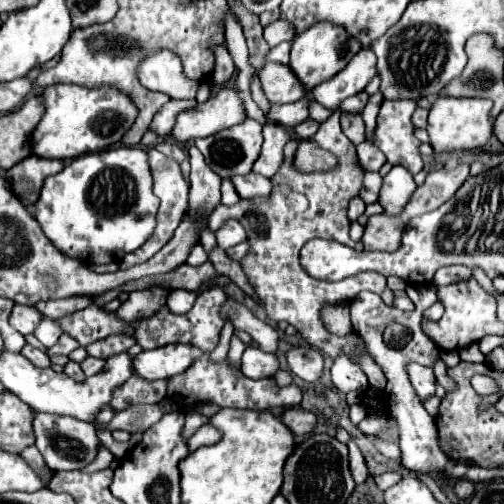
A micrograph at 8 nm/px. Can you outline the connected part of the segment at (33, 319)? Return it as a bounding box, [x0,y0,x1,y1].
[10,304,42,336]

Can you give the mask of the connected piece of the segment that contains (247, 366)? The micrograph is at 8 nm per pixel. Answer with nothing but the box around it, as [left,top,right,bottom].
[242,346,280,380]

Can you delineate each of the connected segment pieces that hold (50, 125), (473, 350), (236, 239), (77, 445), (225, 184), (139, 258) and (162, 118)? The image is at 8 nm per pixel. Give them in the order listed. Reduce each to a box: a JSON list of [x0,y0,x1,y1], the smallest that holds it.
[[30,84,136,160],[460,344,486,362],[216,220,246,248],[34,414,100,472],[222,178,240,206],[120,150,188,270],[152,100,198,136]]

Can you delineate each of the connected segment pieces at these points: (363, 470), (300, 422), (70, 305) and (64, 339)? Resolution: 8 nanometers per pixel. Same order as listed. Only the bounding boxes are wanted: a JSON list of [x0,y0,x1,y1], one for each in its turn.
[[346,438,368,484],[282,408,316,436],[36,296,94,318],[48,334,80,354]]

